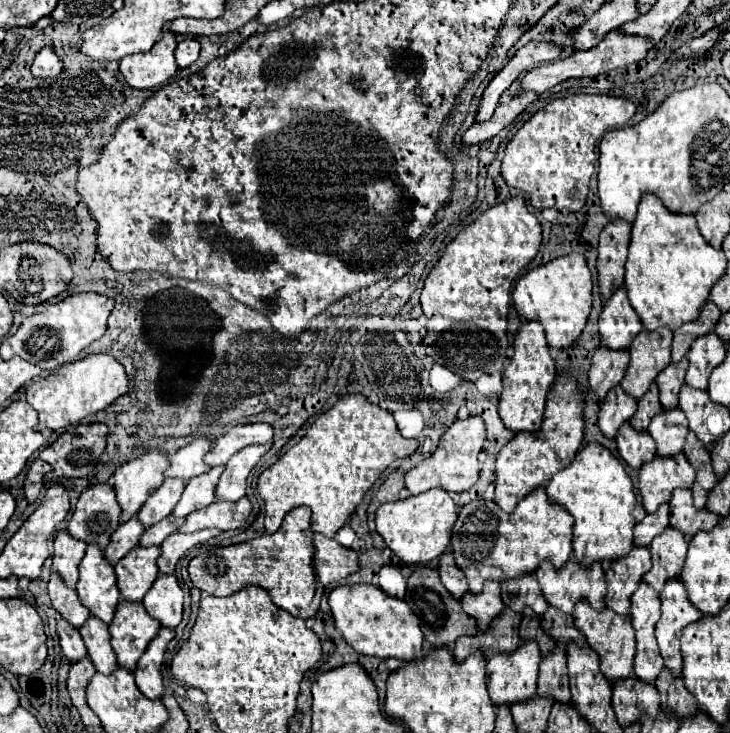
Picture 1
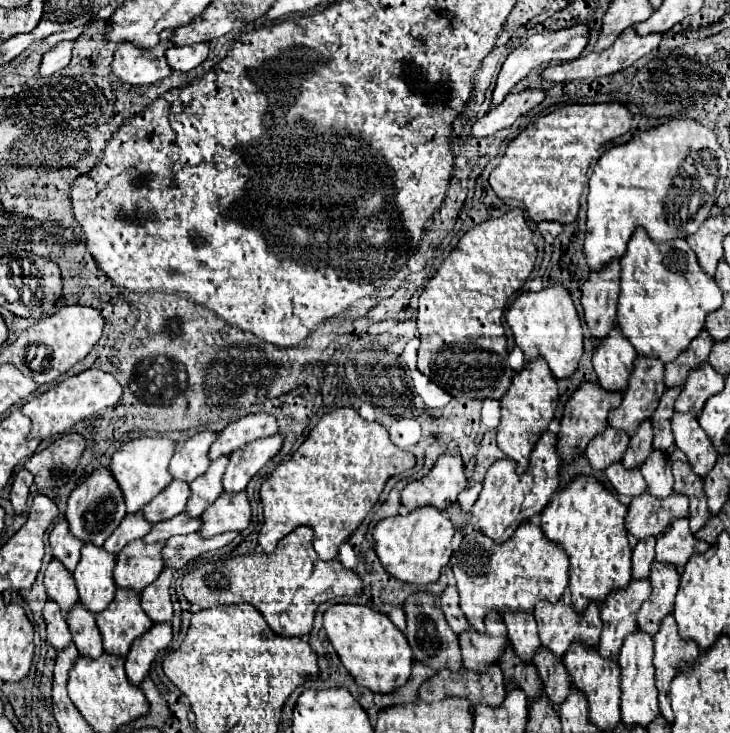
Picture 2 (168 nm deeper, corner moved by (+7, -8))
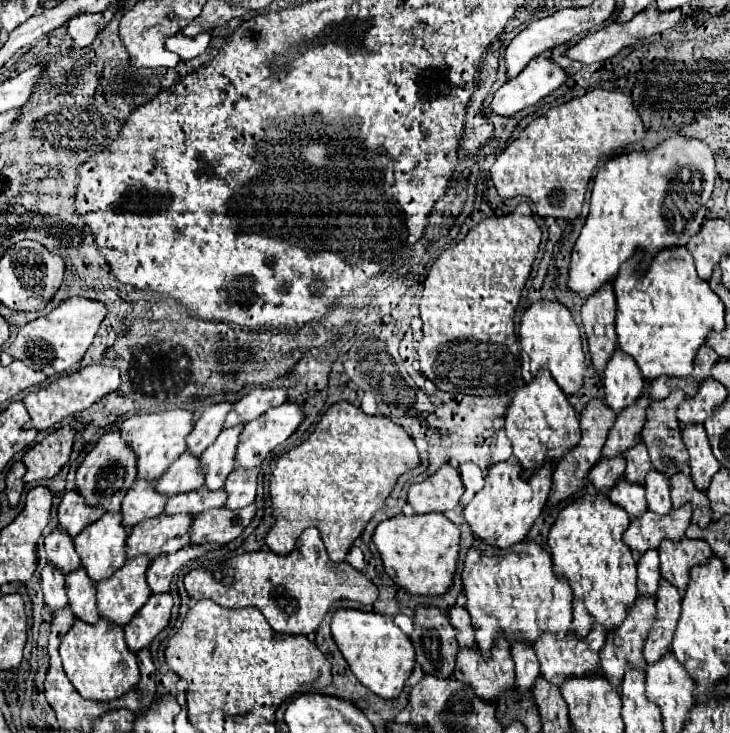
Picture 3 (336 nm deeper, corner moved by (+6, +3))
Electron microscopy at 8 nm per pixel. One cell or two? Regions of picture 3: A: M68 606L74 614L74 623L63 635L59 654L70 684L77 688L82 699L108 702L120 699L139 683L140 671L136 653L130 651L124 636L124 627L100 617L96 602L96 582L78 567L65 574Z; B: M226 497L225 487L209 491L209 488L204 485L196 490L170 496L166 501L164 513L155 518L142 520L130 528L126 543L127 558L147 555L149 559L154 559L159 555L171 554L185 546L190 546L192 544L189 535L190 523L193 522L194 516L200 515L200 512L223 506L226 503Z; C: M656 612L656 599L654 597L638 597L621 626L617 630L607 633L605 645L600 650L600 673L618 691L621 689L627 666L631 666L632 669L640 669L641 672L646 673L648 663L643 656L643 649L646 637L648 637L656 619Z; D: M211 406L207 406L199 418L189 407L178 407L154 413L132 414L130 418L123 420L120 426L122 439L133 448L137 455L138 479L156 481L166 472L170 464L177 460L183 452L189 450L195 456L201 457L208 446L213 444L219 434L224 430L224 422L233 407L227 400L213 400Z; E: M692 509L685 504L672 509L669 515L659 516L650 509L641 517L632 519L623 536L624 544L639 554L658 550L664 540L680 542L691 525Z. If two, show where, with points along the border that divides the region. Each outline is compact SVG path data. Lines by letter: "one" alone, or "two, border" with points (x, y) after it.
A: two, border (99, 616), (94, 623), (85, 622), (76, 616), (74, 617)
B: two, border (163, 514), (185, 512), (193, 517)
C: one
D: two, border (195, 417), (192, 430), (185, 438), (186, 449)
E: one

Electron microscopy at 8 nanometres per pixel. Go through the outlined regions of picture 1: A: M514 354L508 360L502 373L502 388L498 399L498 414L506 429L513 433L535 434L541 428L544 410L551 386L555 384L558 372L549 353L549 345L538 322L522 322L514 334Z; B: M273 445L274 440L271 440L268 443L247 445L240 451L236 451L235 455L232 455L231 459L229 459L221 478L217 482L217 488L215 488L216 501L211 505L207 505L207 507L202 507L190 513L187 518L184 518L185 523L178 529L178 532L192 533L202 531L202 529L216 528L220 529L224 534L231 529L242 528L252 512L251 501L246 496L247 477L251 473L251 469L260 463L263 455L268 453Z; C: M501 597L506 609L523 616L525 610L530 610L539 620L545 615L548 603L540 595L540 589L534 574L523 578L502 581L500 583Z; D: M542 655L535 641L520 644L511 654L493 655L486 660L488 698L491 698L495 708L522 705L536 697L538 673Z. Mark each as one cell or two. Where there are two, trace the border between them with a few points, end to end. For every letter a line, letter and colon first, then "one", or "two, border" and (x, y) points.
A: one
B: two, border (245, 496), (243, 495), (235, 501), (216, 500)
C: one
D: one

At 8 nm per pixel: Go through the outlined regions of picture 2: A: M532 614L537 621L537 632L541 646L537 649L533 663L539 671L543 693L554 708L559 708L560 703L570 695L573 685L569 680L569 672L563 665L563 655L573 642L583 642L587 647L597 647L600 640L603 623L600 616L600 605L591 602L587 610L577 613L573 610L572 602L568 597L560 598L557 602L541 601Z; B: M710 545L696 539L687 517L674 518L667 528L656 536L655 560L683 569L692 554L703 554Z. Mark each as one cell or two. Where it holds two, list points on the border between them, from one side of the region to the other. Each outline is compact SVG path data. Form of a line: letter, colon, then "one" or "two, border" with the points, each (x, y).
A: two, border (540, 646), (545, 646), (555, 657), (562, 658)
B: one

